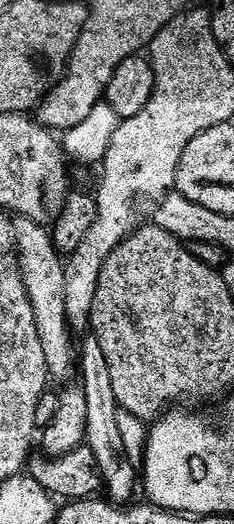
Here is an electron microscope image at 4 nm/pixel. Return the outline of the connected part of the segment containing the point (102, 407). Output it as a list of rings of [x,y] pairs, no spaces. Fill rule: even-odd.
[[[96,335],[86,336],[85,339],[86,341],[82,345],[80,342],[79,345],[79,377],[81,373],[82,379],[79,383],[87,395],[87,435],[85,436],[85,444],[91,447],[91,451],[95,451],[95,457],[99,459],[99,467],[105,473],[103,489],[108,500],[112,501],[114,505],[125,507],[134,500],[133,492],[139,489],[139,469],[128,458],[126,446],[122,440],[122,433],[118,430],[118,414],[121,409],[115,399],[115,383],[111,379],[111,367],[107,363],[107,354],[103,351],[103,343],[99,343]]]

